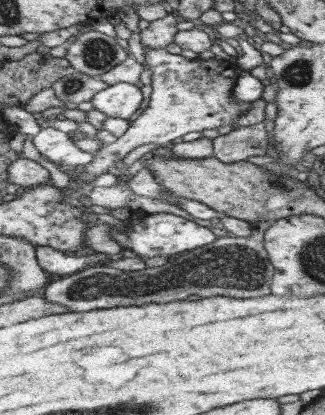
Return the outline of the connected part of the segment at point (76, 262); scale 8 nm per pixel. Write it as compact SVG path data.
M51 247L36 248L36 259L39 266L49 274L61 278L85 269L89 263L95 263L99 260L108 261L110 258L109 255L101 253L80 254L73 257L73 255L65 255L65 252L56 251Z

